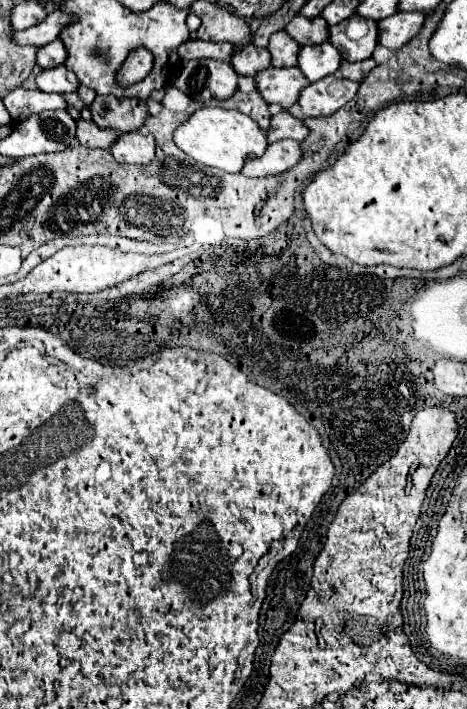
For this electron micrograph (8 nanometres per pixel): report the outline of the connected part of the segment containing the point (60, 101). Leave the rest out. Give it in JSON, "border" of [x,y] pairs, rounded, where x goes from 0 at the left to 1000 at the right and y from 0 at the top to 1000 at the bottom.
{"border":[[[30,126],[9,137],[9,148],[17,151],[30,171],[60,168],[69,159],[86,157],[116,157],[116,154],[146,154],[146,145],[133,134],[94,131],[94,128],[64,128],[64,126]]]}

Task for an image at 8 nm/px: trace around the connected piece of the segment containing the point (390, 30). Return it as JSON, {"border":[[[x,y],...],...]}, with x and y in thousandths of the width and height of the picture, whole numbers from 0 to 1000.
{"border":[[[857,16],[839,24],[809,30],[809,58],[814,58],[814,63],[822,63],[839,72],[865,66],[865,61],[878,61],[899,47],[908,27],[912,27],[912,21],[899,18],[899,16],[882,16],[882,18]]]}

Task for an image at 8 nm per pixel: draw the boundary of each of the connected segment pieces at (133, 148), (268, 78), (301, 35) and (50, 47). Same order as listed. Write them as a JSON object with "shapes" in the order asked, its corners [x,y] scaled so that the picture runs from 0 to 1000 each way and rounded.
{"shapes":[[[[317,185],[261,188],[244,199],[236,213],[253,230],[317,233],[334,221],[334,199]]],[[[574,94],[570,100],[557,100],[544,114],[570,145],[591,145],[608,154],[621,154],[630,145],[638,145],[642,128],[660,123],[660,111],[638,100],[638,94]]],[[[634,21],[612,35],[612,44],[642,63],[685,63],[702,58],[702,32],[690,24],[655,27],[647,21]]],[[[120,55],[94,66],[81,66],[81,92],[90,97],[128,94],[128,92],[137,92],[141,80],[146,80],[146,72],[141,72],[137,61],[128,61],[128,55]]]]}

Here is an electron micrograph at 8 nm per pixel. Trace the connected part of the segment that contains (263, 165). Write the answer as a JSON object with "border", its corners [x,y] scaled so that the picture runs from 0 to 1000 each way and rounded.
{"border":[[[604,196],[591,202],[578,202],[570,216],[561,221],[548,221],[531,227],[518,238],[518,247],[527,250],[587,250],[617,238],[625,238],[642,227],[642,202],[625,196]]]}

